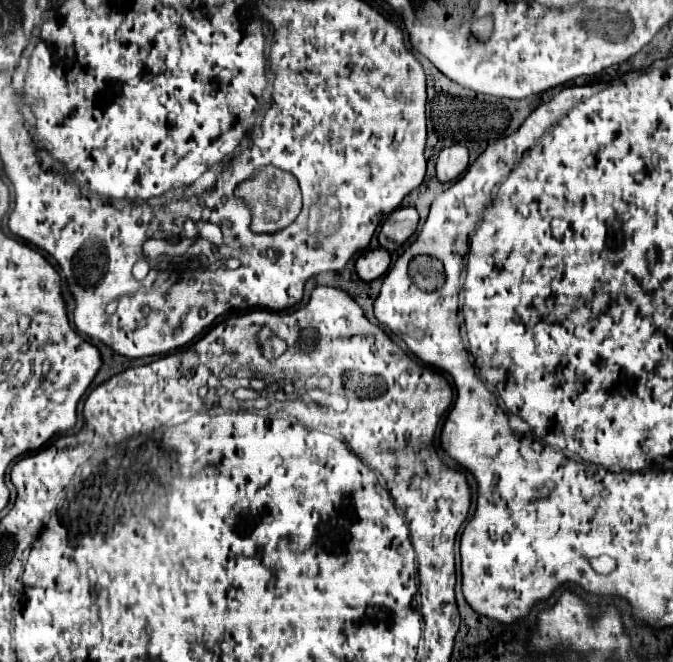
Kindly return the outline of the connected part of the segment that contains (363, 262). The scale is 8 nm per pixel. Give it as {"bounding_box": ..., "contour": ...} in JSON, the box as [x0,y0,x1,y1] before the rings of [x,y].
{"bounding_box":[357,249,389,281],"contour":[[[367,249],[357,257],[357,273],[363,281],[373,281],[377,277],[383,277],[389,269],[389,251],[387,249]]]}

